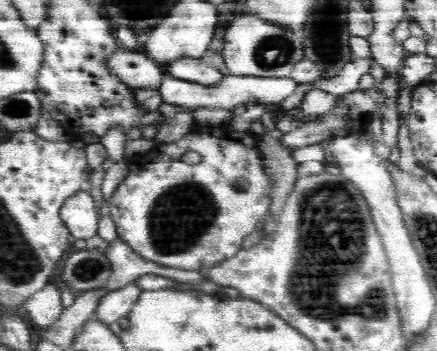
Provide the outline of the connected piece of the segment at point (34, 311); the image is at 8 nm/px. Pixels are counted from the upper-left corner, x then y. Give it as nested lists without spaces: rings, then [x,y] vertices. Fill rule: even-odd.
[[[46,284],[42,289],[30,293],[22,305],[35,323],[46,330],[62,313],[60,294],[54,284]]]

